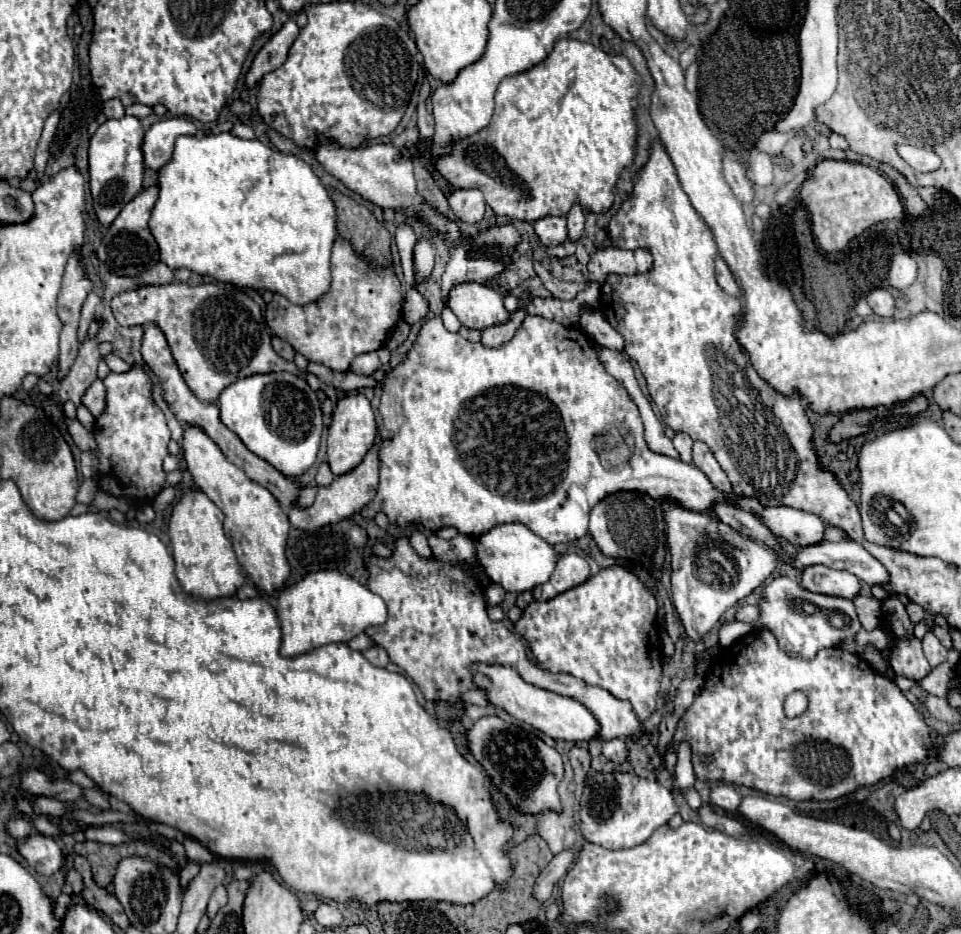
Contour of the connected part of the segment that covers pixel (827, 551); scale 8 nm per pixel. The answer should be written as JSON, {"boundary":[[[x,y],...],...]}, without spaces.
{"boundary":[[[855,540],[845,542],[821,542],[821,546],[805,546],[793,560],[795,568],[807,568],[813,564],[825,564],[829,568],[847,570],[851,574],[857,574],[865,584],[877,584],[885,586],[889,582],[887,568],[871,556],[863,544]]]}

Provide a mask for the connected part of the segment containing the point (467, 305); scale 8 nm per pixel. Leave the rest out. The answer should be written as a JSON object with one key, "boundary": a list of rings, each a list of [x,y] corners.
{"boundary":[[[483,284],[455,286],[449,294],[449,308],[463,326],[475,330],[505,324],[511,316],[505,310],[503,296]]]}

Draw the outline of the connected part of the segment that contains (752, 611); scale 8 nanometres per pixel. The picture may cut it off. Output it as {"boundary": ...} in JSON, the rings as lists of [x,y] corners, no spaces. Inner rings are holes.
{"boundary":[[[745,604],[745,606],[741,606],[739,610],[737,610],[737,620],[743,620],[743,622],[755,622],[757,620],[757,606],[749,606],[749,604]]]}

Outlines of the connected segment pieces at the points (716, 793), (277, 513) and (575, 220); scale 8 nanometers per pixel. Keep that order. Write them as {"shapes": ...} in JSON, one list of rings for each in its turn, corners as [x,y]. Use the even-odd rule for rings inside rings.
{"shapes":[[[[719,784],[719,786],[711,788],[709,798],[711,798],[711,804],[713,804],[713,806],[719,806],[719,808],[723,808],[725,812],[731,812],[731,814],[737,812],[739,794],[733,790],[733,786]]],[[[183,424],[181,450],[195,484],[225,512],[225,534],[233,542],[241,570],[259,590],[273,596],[283,588],[291,574],[291,566],[285,558],[285,544],[289,534],[287,514],[273,498],[273,494],[261,484],[249,480],[239,466],[231,464],[219,446],[199,426]]],[[[575,204],[569,210],[569,214],[565,216],[565,220],[567,220],[567,240],[577,242],[581,238],[581,234],[583,234],[583,224],[585,224],[583,208],[579,204]]]]}

